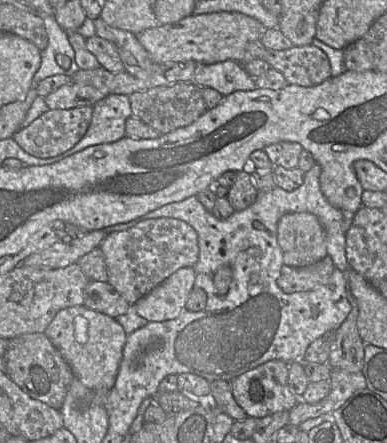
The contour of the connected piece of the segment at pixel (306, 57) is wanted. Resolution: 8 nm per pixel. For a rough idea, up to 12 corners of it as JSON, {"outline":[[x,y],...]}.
{"outline":[[311,44],[263,60],[289,85],[313,87],[332,77],[328,57]]}

